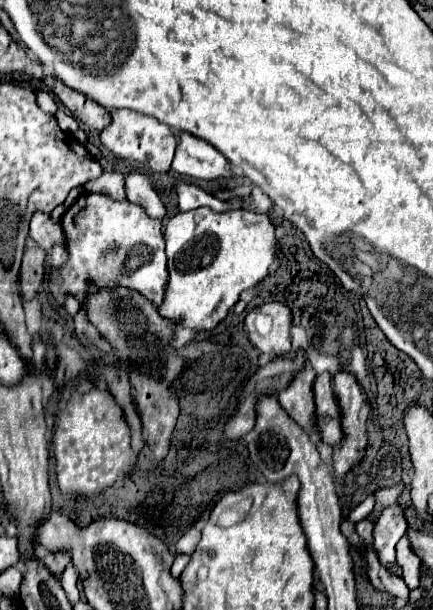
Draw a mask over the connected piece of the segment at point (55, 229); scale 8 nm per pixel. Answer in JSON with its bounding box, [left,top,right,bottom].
[29,213,65,253]

